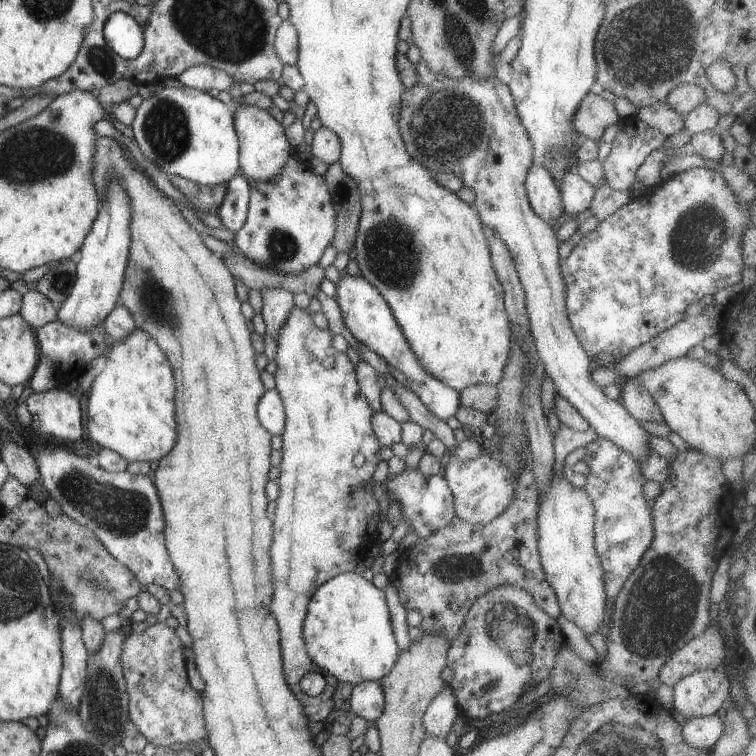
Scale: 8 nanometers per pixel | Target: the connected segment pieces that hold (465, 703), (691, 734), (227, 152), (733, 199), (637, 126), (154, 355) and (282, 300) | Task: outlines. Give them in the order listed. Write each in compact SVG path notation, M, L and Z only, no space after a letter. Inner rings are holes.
M516 584L498 586L476 598L446 658L446 666L454 672L449 685L461 715L466 720L484 720L508 711L523 695L526 686L550 676L554 656L565 641L557 619L540 610L532 594Z
M718 714L687 719L682 725L686 744L694 748L712 748L720 740L722 732L724 721Z
M162 82L154 94L142 100L131 126L144 158L170 178L179 176L212 186L227 183L240 174L234 111L207 91Z
M708 166L705 168L690 168L684 172L680 172L662 180L658 185L643 188L643 193L622 205L613 214L600 222L599 226L588 232L574 246L570 256L566 260L559 260L560 272L566 284L566 306L568 318L574 329L575 335L581 342L583 349L589 353L589 357L593 360L600 352L608 352L610 356L614 356L615 362L622 360L624 356L628 356L634 348L655 338L666 329L672 328L675 324L682 322L687 317L686 308L696 300L701 300L704 296L716 294L722 288L734 286L741 282L744 277L751 276L747 271L742 256L742 243L744 232L752 229L752 216L748 212L748 202L739 201L735 191L731 188L730 183L723 176L719 169Z
M636 116L622 117L619 120L619 129L611 142L611 151L603 162L605 178L608 180L608 191L630 190L636 180L636 170L651 152L661 148L668 136L660 130L652 128Z
M140 328L105 352L104 369L89 391L89 440L118 452L128 461L164 458L176 442L176 382L162 348Z
M281 287L262 288L260 292L262 292L261 314L265 320L266 332L277 339L288 312L295 306L294 295Z

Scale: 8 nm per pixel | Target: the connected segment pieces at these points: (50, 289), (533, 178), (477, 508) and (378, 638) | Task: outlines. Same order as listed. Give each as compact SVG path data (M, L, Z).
M62 261L36 282L36 290L60 306L72 292L76 279L77 264L74 261Z
M535 164L528 170L525 184L532 208L544 222L566 216L559 186L548 170Z
M487 451L469 461L460 460L452 454L445 477L455 498L455 516L470 524L492 522L508 508L516 494L517 477Z
M354 571L338 573L316 589L308 603L303 637L314 664L353 686L379 681L394 668L400 654L386 593Z

